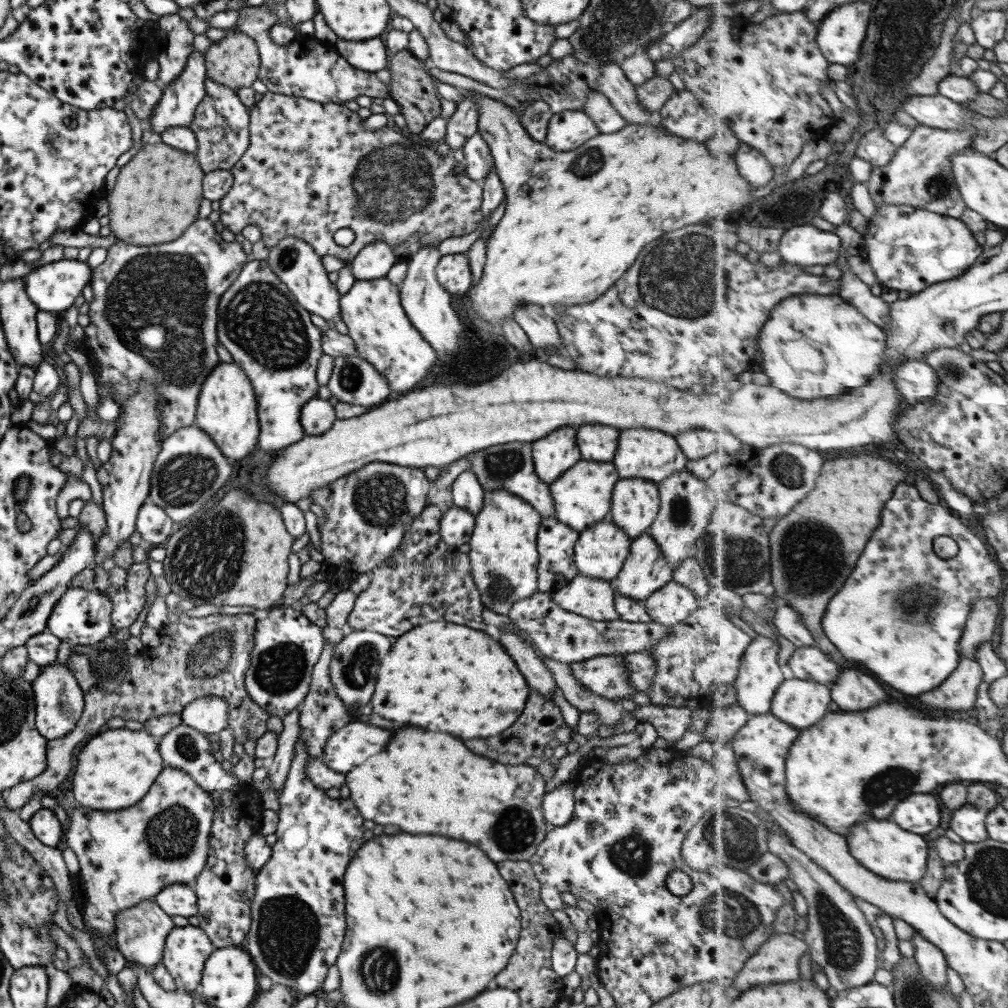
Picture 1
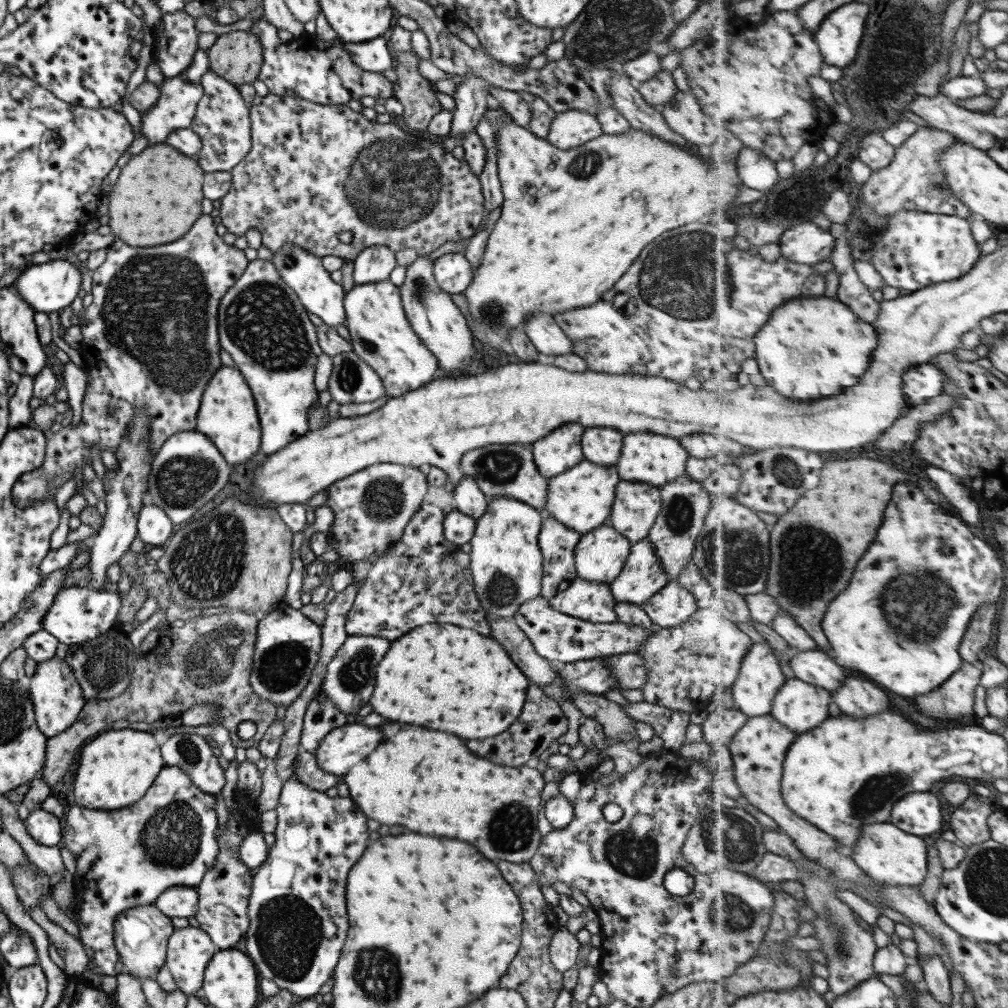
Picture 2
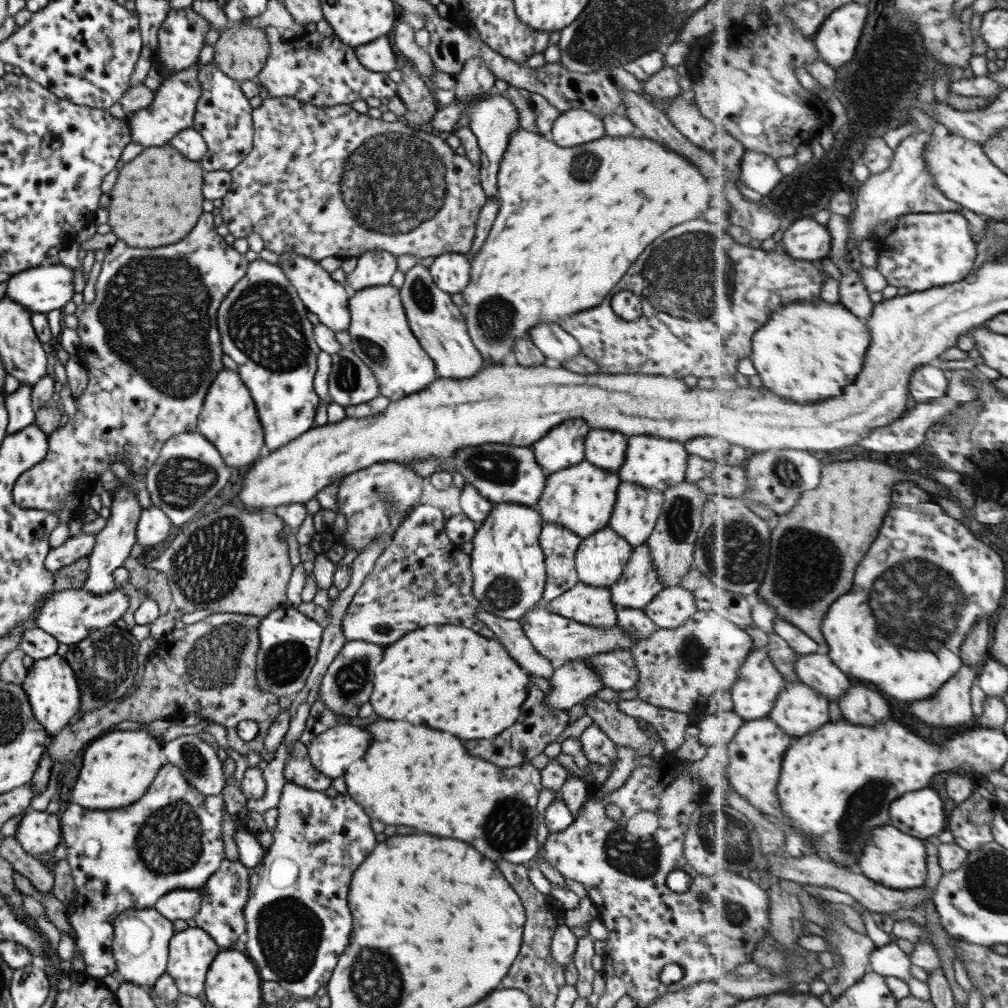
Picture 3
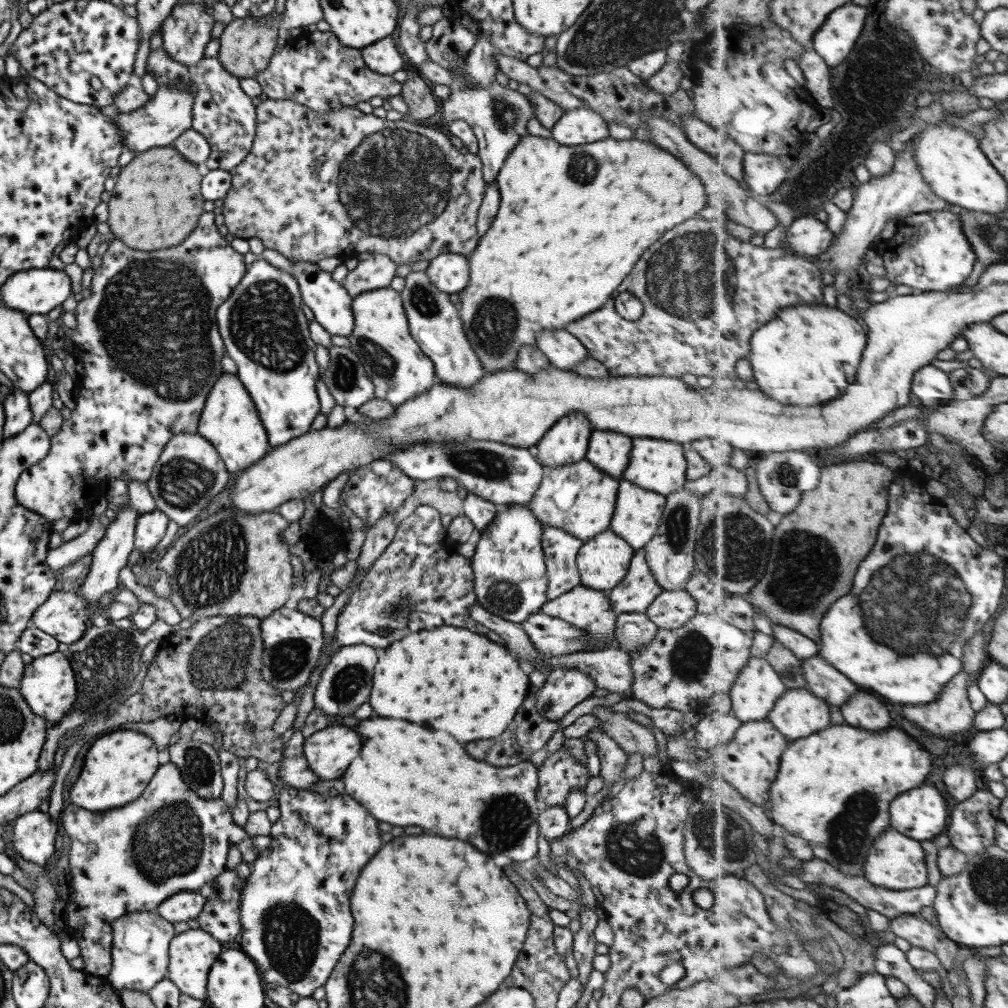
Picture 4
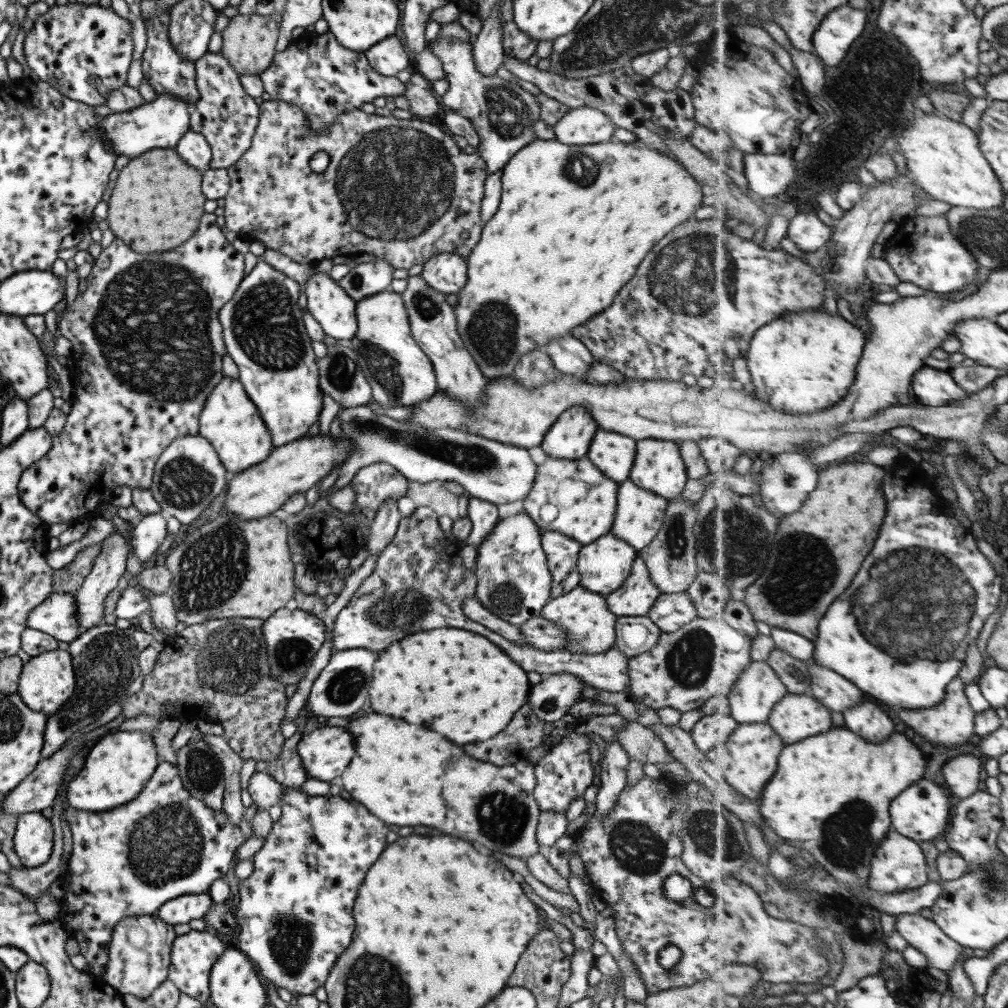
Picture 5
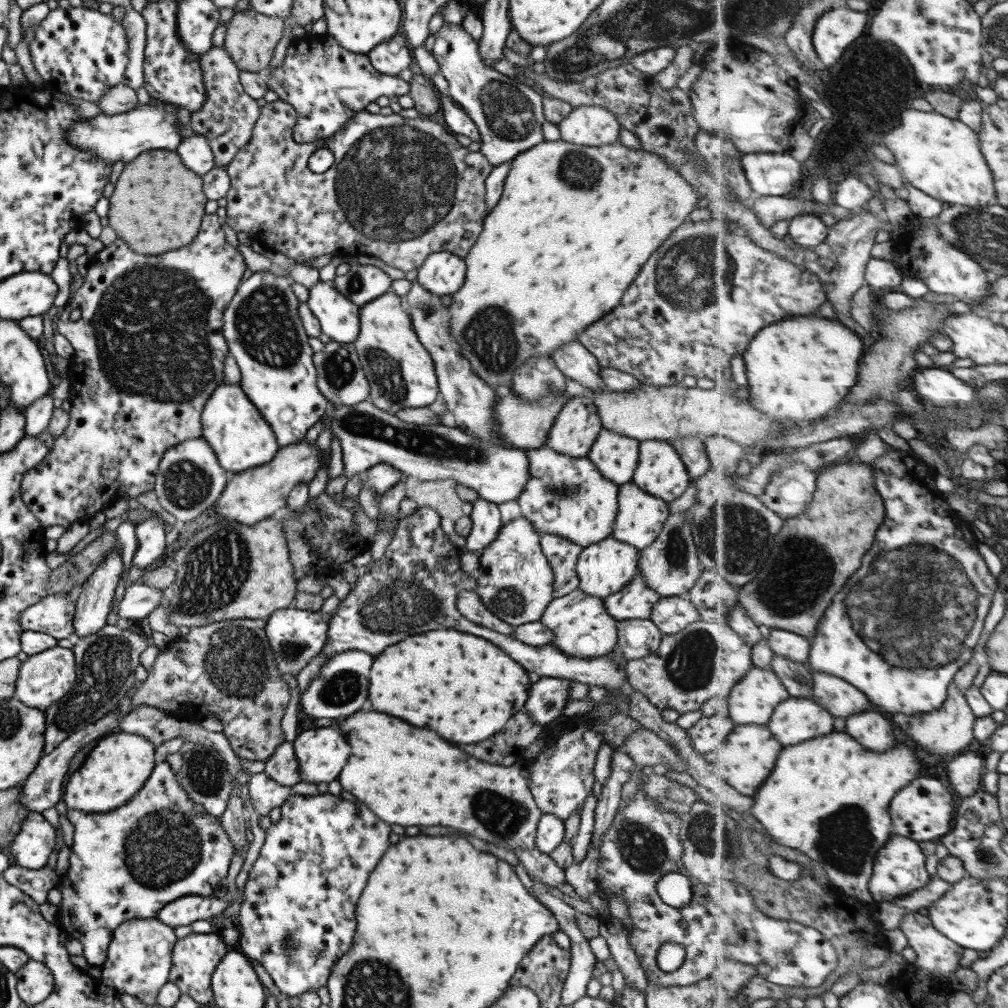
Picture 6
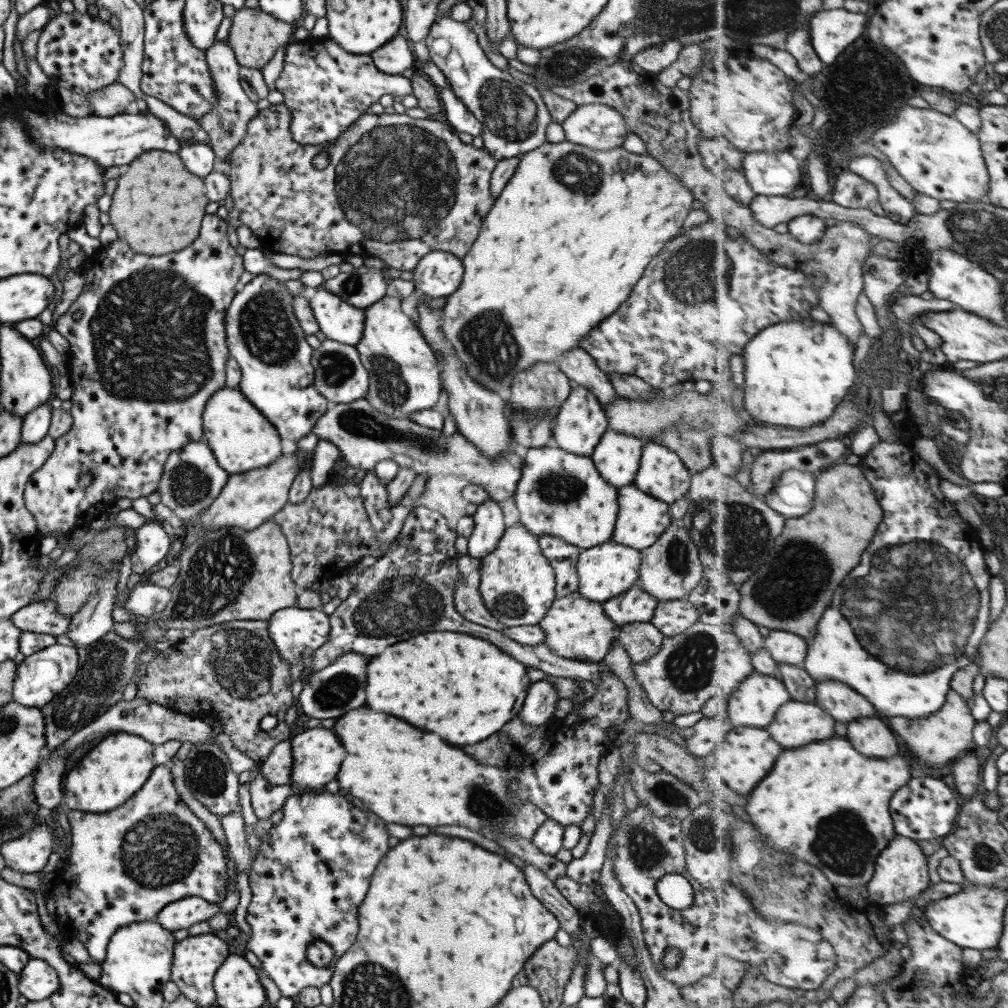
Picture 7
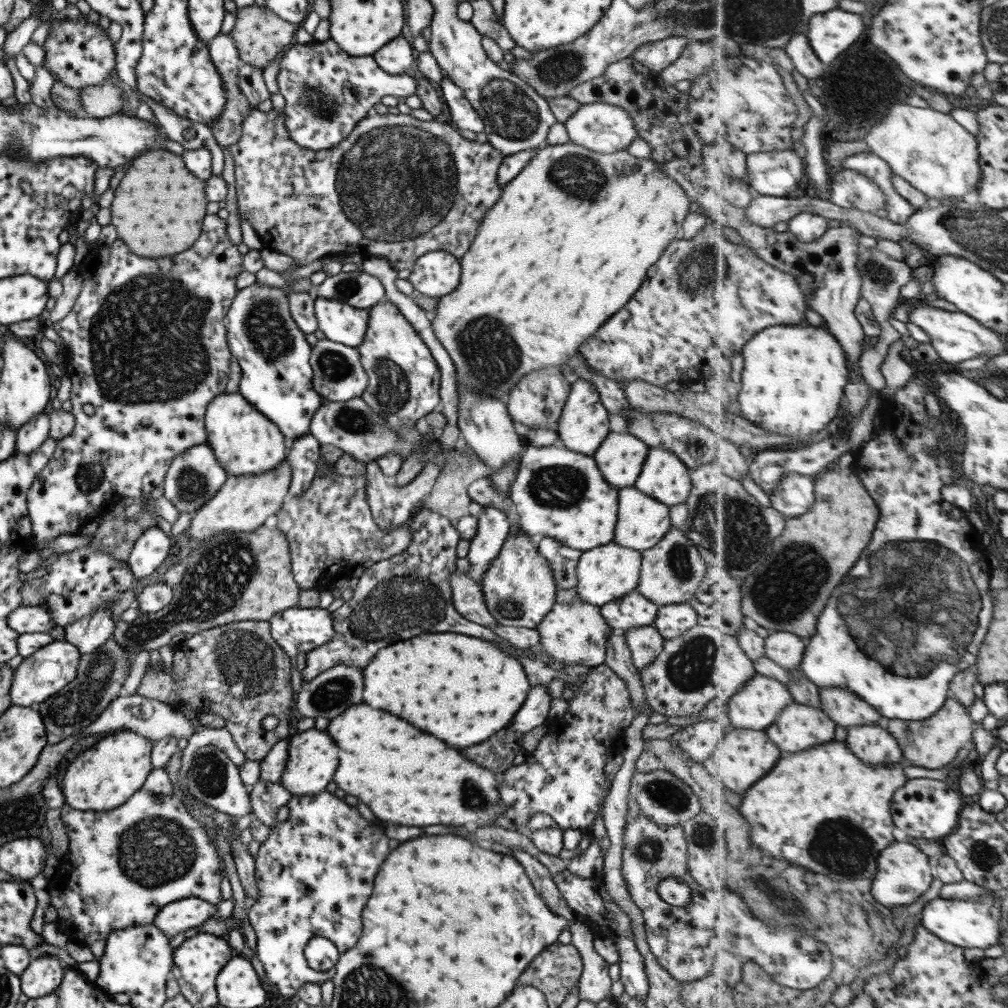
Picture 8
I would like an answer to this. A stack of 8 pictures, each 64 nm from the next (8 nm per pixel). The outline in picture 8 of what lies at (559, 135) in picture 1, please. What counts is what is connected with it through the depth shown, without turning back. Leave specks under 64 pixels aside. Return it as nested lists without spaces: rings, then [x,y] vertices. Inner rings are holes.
[[[603,102],[579,105],[563,126],[569,142],[601,154],[622,151],[633,139],[639,137],[633,129],[630,116],[622,108]]]

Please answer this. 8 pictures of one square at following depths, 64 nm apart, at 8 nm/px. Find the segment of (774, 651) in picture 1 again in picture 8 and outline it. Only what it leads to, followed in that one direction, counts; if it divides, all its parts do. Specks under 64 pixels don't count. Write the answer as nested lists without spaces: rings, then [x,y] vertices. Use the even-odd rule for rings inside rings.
[[[757,674],[737,695],[728,701],[728,715],[732,728],[767,730],[782,714],[783,710],[795,702],[790,689],[783,681]]]

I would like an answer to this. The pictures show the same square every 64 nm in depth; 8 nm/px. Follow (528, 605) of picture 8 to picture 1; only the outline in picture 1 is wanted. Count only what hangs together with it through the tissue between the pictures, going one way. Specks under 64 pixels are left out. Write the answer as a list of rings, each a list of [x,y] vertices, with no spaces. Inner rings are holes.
[[[484,491],[481,508],[476,512],[473,530],[466,542],[470,548],[467,553],[470,573],[482,607],[506,615],[511,604],[537,591],[536,534],[542,518],[530,504],[510,492]]]

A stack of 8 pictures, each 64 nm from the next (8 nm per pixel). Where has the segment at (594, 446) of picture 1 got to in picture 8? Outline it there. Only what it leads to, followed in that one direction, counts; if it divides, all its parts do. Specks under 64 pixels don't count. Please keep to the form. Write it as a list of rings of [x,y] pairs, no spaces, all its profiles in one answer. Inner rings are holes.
[[[609,431],[592,454],[601,476],[616,490],[633,487],[648,446],[629,433]]]

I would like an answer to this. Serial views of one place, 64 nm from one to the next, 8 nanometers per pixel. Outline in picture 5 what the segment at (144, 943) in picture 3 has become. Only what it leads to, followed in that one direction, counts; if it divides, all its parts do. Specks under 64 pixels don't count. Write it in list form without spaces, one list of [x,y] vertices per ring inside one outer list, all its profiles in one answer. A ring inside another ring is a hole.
[[[155,914],[122,918],[112,928],[108,959],[101,979],[122,995],[131,994],[138,999],[149,999],[151,992],[166,979],[175,936],[173,925],[164,923]]]

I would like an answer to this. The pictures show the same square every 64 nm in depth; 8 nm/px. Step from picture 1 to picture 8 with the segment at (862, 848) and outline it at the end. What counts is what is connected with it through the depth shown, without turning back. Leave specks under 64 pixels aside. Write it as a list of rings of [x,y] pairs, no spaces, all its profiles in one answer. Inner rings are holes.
[[[911,842],[892,843],[887,852],[879,856],[878,875],[874,877],[874,896],[889,907],[913,904],[931,888],[931,882],[936,878],[929,857],[925,852],[919,852],[919,848]]]

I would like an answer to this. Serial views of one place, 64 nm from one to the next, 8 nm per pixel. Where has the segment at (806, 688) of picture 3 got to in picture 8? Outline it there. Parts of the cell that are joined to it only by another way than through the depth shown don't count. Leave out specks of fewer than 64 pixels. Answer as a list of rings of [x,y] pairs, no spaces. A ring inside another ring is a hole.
[[[793,702],[783,710],[775,724],[767,730],[771,740],[783,748],[783,752],[803,752],[817,744],[835,741],[837,723],[821,708]]]

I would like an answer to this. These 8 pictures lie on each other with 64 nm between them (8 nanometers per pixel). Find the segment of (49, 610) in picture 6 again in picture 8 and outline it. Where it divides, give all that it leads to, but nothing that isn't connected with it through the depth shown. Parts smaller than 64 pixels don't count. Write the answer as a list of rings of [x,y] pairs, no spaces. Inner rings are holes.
[[[44,604],[38,606],[19,606],[11,611],[6,618],[7,624],[17,634],[29,632],[49,632],[54,622]]]

